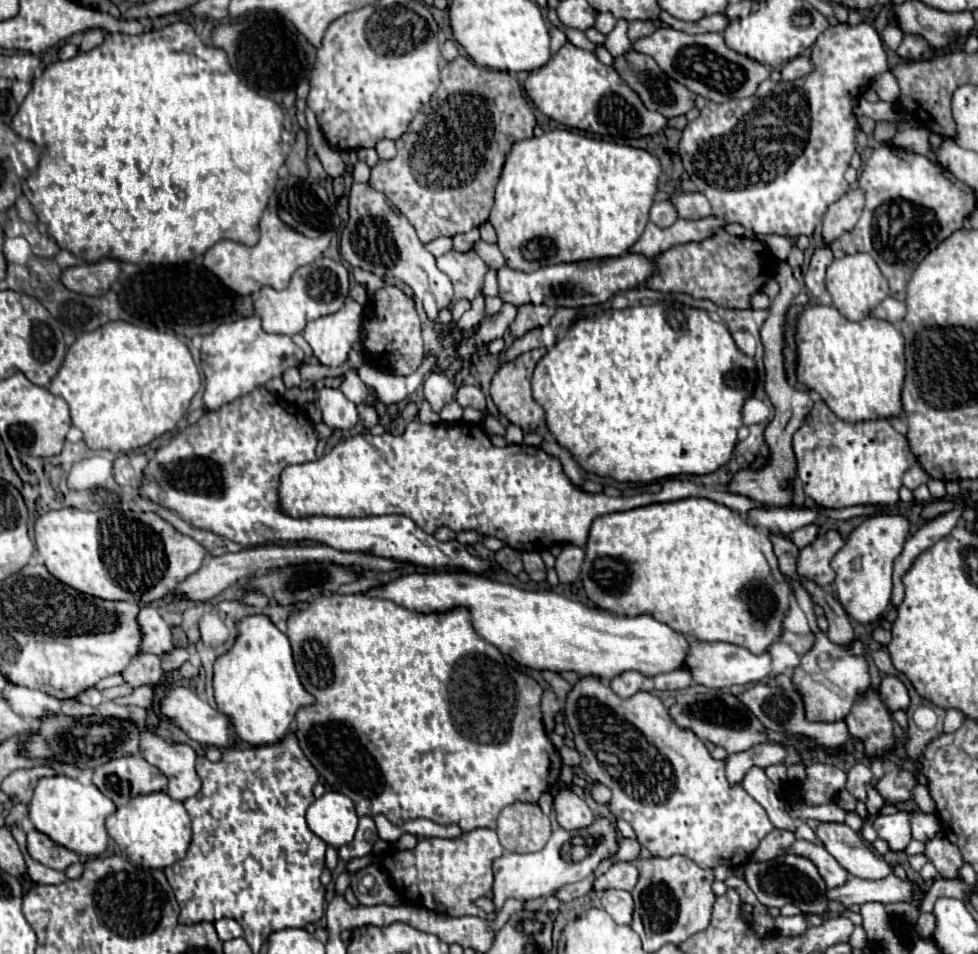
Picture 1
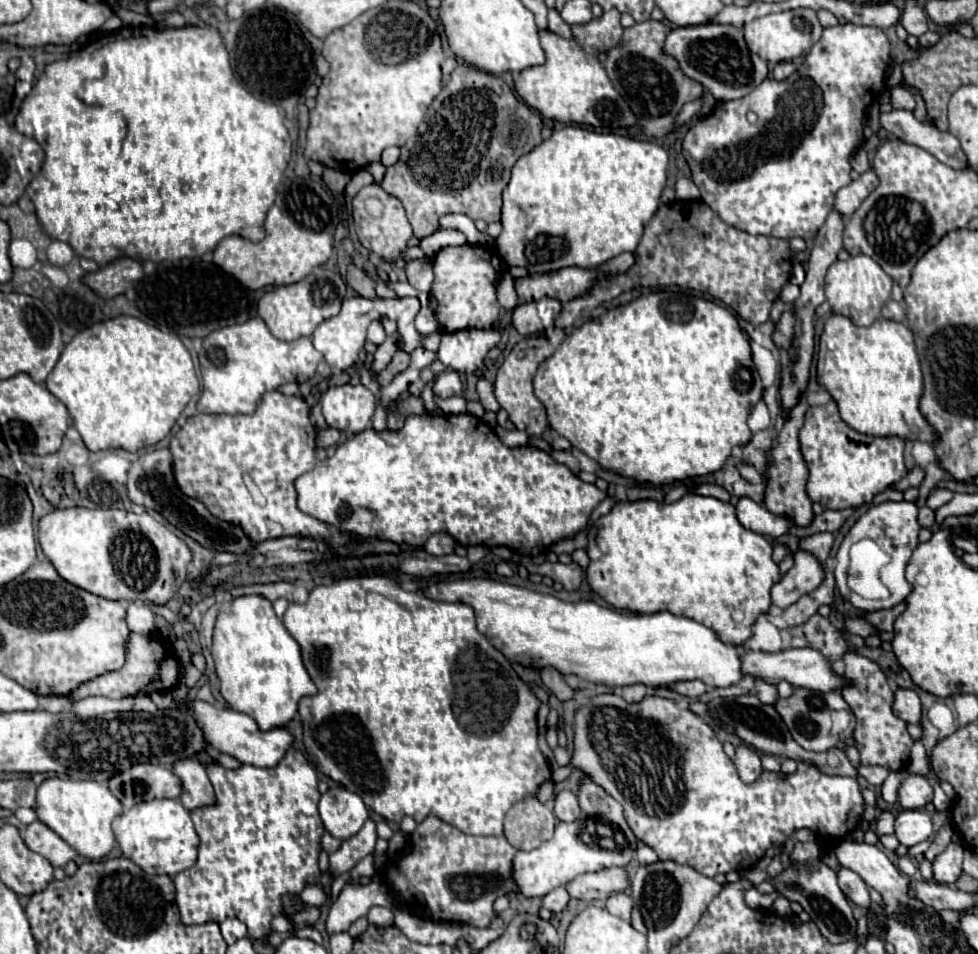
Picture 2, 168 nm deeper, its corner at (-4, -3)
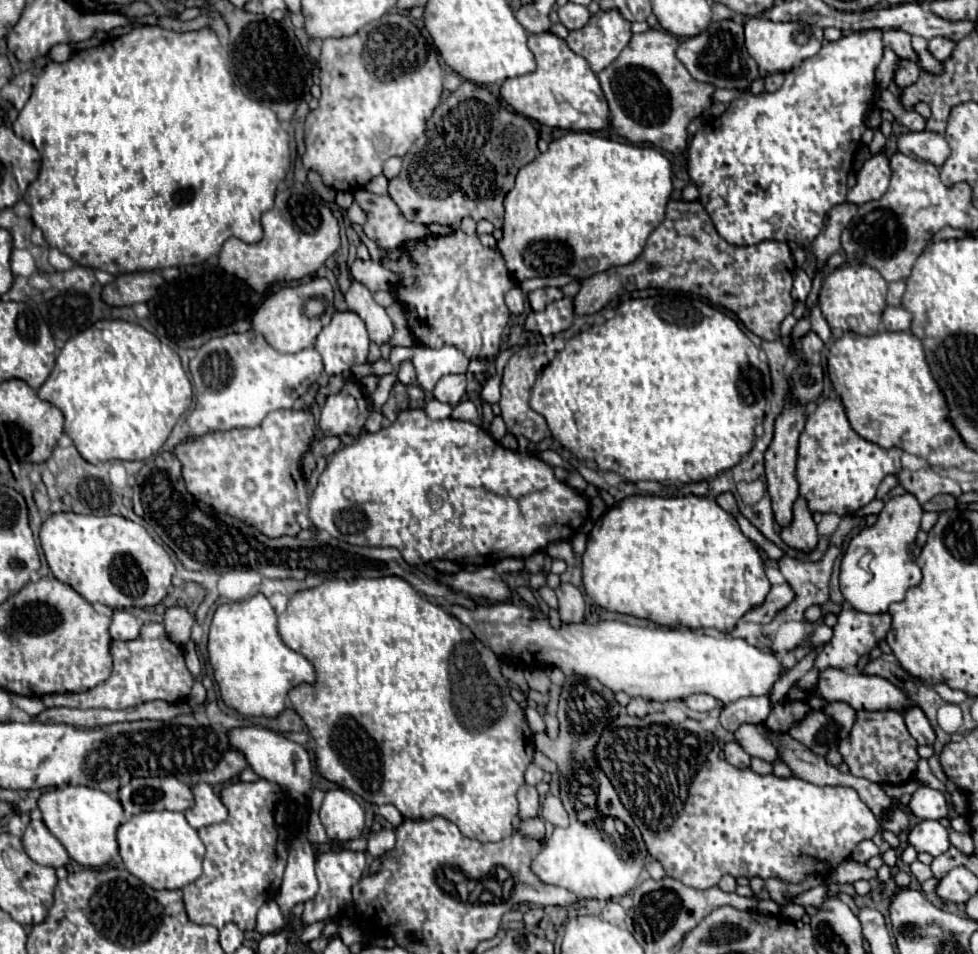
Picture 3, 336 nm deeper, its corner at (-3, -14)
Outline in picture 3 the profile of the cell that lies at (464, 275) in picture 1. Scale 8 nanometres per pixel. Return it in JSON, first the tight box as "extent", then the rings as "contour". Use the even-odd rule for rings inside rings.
{"extent":[383,228,515,360],"contour":[[[455,228],[455,234],[451,236],[435,236],[435,238],[425,238],[417,242],[411,240],[409,244],[403,244],[403,248],[407,252],[401,258],[387,260],[383,262],[383,266],[401,276],[397,294],[401,298],[401,304],[405,306],[407,324],[417,344],[423,344],[429,348],[441,348],[445,344],[451,344],[461,348],[469,358],[493,360],[499,354],[501,332],[507,326],[511,316],[503,296],[515,284],[497,248],[483,248],[475,234],[467,236],[459,228]]]}

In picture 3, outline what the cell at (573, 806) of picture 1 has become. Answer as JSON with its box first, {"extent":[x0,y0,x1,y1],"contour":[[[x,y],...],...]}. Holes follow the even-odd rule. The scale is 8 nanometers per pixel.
{"extent":[541,796,569,828],"contour":[[[545,796],[543,800],[543,806],[541,806],[541,814],[547,822],[551,822],[553,826],[561,826],[561,828],[567,828],[569,826],[569,816],[563,808],[563,802],[555,796]]]}

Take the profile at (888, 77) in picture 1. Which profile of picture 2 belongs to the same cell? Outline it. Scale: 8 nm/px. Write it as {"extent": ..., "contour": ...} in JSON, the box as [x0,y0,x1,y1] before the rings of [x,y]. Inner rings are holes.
{"extent":[890,87,916,111],"contour":[[[894,87],[890,93],[892,93],[892,107],[894,107],[894,109],[914,111],[916,101],[914,101],[914,97],[912,97],[904,87]]]}

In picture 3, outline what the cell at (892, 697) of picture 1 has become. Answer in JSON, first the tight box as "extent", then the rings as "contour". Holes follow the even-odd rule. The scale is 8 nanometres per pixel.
{"extent":[903,706,935,744],"contour":[[[911,706],[909,710],[903,712],[905,724],[909,734],[919,742],[919,744],[933,744],[935,742],[935,732],[927,720],[927,716],[923,714],[923,710],[919,706]]]}

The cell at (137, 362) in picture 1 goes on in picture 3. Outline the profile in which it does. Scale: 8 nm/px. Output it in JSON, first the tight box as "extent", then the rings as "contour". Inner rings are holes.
{"extent":[39,320,193,464],"contour":[[[99,320],[67,340],[55,360],[53,372],[39,388],[39,398],[63,412],[65,434],[87,462],[99,464],[107,460],[147,460],[157,454],[181,414],[191,406],[193,386],[181,366],[179,354],[167,344],[161,344],[143,326],[125,320]]]}

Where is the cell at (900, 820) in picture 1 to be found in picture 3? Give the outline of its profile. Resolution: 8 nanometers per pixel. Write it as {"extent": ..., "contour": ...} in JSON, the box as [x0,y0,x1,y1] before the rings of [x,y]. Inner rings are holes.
{"extent":[907,820,951,856],"contour":[[[923,820],[915,828],[909,830],[907,842],[917,852],[927,852],[931,856],[939,856],[945,852],[951,844],[947,838],[947,830],[937,820]]]}

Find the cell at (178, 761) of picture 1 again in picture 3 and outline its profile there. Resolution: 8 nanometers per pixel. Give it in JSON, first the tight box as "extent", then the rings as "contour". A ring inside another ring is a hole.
{"extent":[185,782,227,828],"contour":[[[205,782],[191,786],[195,806],[185,810],[185,818],[193,828],[203,828],[211,824],[219,824],[227,818],[227,808],[219,800],[219,796],[213,792],[213,788]]]}

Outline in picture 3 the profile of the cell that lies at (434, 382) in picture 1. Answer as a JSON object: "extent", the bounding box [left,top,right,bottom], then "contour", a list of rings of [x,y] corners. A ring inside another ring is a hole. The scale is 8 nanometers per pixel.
{"extent":[433,374,465,406],"contour":[[[453,374],[453,376],[441,378],[439,384],[435,386],[433,394],[439,402],[445,402],[449,406],[457,406],[465,396],[465,376]]]}

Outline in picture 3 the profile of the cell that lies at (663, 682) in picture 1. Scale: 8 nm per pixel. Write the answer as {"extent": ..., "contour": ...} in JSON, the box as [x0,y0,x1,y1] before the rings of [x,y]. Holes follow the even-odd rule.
{"extent":[683,694,717,712],"contour":[[[691,694],[683,700],[691,710],[697,710],[697,712],[709,712],[717,706],[717,700],[709,694]]]}

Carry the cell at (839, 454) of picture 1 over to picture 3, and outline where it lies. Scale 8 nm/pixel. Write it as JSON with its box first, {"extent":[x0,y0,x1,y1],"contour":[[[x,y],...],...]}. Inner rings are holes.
{"extent":[797,400,901,516],"contour":[[[823,400],[815,412],[807,416],[805,430],[799,438],[797,480],[799,494],[807,498],[811,512],[849,516],[867,506],[877,492],[881,480],[901,472],[901,448],[881,448],[863,440],[847,422],[839,400]]]}

